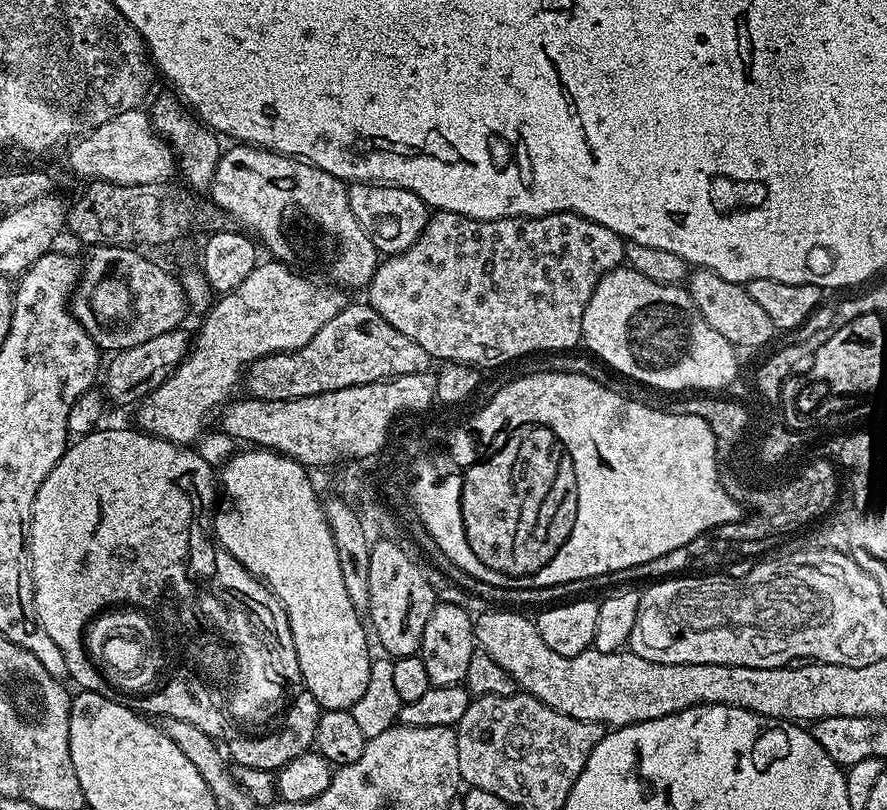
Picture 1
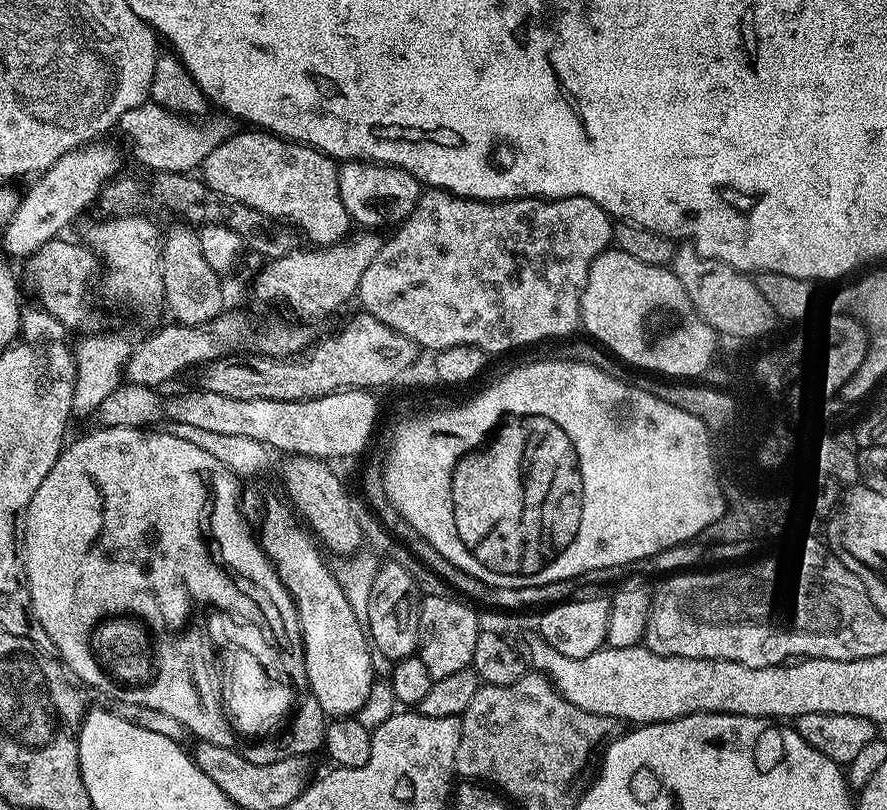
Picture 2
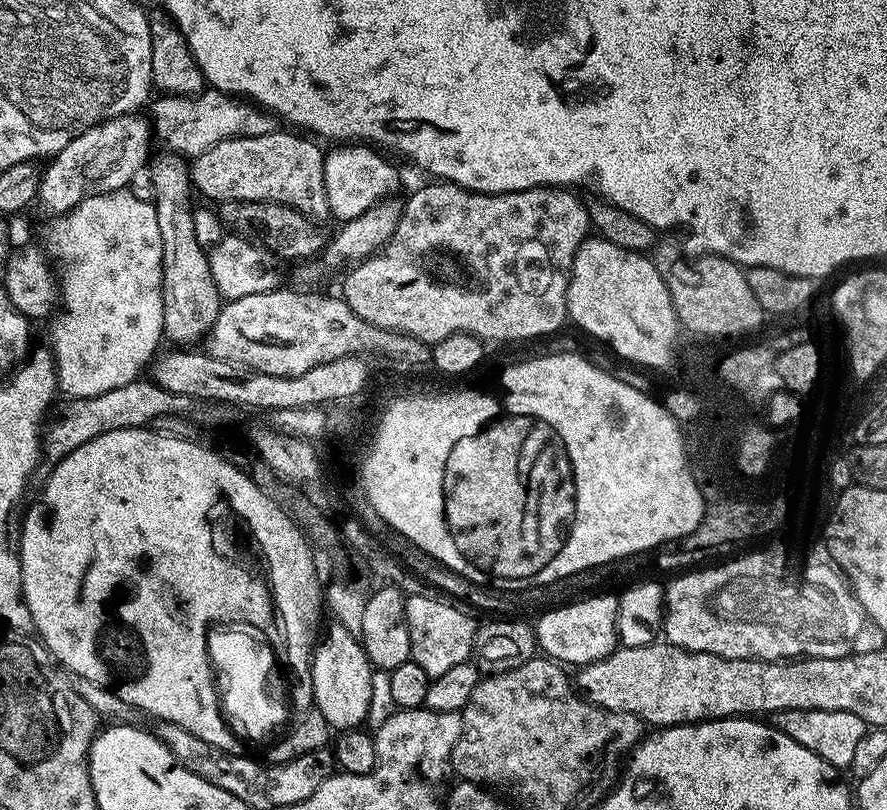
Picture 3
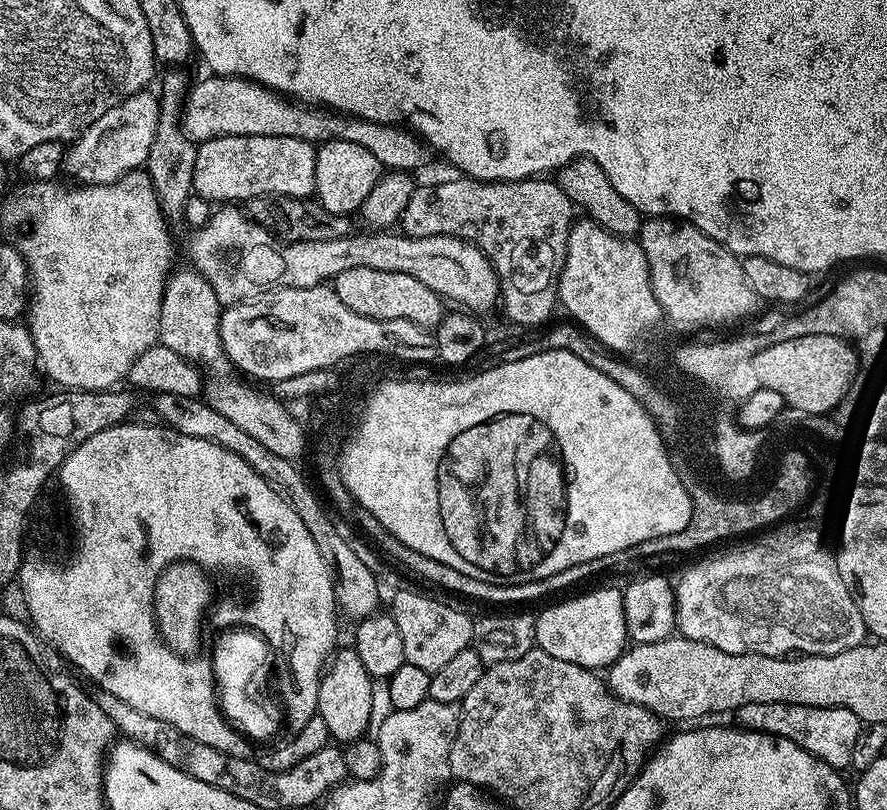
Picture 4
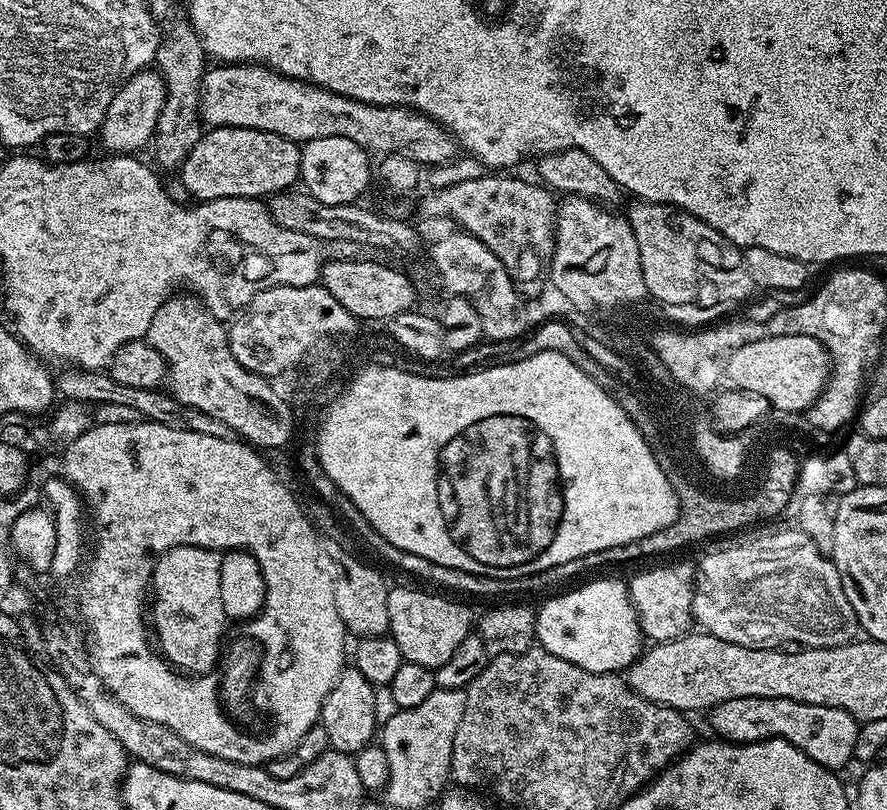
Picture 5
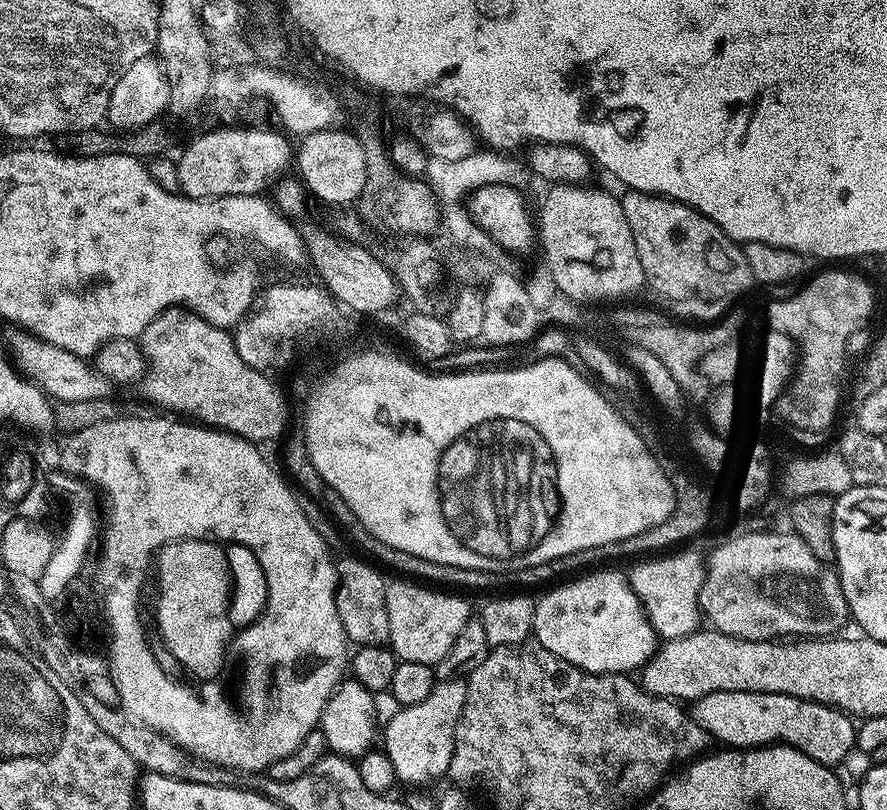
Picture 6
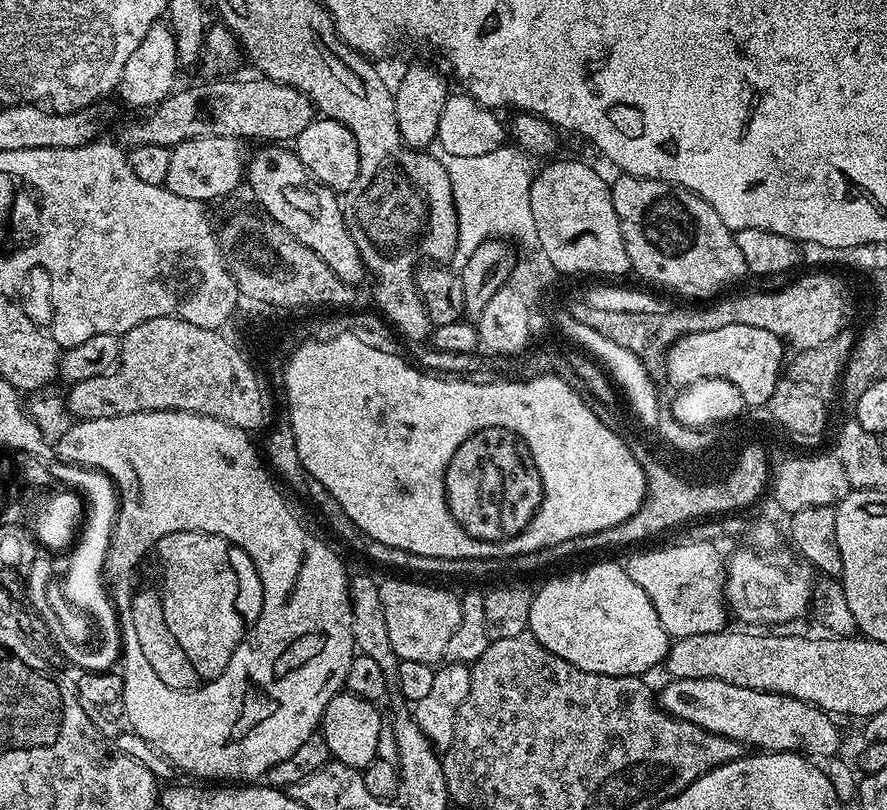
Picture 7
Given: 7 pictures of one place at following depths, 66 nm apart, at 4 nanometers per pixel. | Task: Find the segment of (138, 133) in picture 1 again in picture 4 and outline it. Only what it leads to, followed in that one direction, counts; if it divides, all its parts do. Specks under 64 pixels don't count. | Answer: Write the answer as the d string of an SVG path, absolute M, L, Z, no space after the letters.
M208 74L205 77L205 80L200 80L197 84L195 81L189 87L188 98L184 101L182 113L184 132L190 139L197 142L213 140L219 136L273 136L274 138L302 138L313 142L345 140L346 142L358 142L358 146L370 150L370 154L378 158L381 169L407 173L411 173L412 168L422 167L427 162L428 156L430 157L429 149L424 141L407 127L375 124L369 120L358 120L347 114L337 114L320 106L305 106L299 102L293 102L287 96L281 96L279 92L271 92L269 88L263 88L253 80L243 80L237 76Z

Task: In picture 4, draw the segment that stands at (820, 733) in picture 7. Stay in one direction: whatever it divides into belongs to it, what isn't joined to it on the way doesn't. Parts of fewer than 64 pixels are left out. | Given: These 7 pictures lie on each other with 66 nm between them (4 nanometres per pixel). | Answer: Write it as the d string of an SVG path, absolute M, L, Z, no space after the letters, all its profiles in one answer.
M750 702L743 704L734 713L735 723L751 732L765 732L786 738L814 758L826 762L837 770L847 769L851 765L854 746L862 731L862 722L858 714L845 708L823 708L822 706L802 706L786 702Z

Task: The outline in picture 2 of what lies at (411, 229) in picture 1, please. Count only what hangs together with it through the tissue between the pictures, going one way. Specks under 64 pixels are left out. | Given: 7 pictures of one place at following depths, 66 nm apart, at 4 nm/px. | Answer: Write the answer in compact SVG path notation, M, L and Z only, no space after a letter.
M349 160L339 165L336 178L338 180L338 194L342 200L342 206L346 208L349 221L361 224L364 230L380 230L383 224L399 225L408 219L416 210L416 201L422 195L422 185L414 179L409 172L403 172L400 168L389 168L382 164L373 164L363 160Z

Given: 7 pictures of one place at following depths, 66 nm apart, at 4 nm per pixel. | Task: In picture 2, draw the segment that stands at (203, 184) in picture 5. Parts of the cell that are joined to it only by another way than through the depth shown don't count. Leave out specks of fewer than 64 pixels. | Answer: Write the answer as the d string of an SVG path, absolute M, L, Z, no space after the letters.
M259 130L244 131L248 132L237 131L217 148L210 150L202 165L204 183L225 200L258 210L265 218L275 218L280 222L293 220L315 245L327 246L343 241L347 237L344 235L348 232L350 221L338 194L337 165L329 157L304 144L294 144Z

